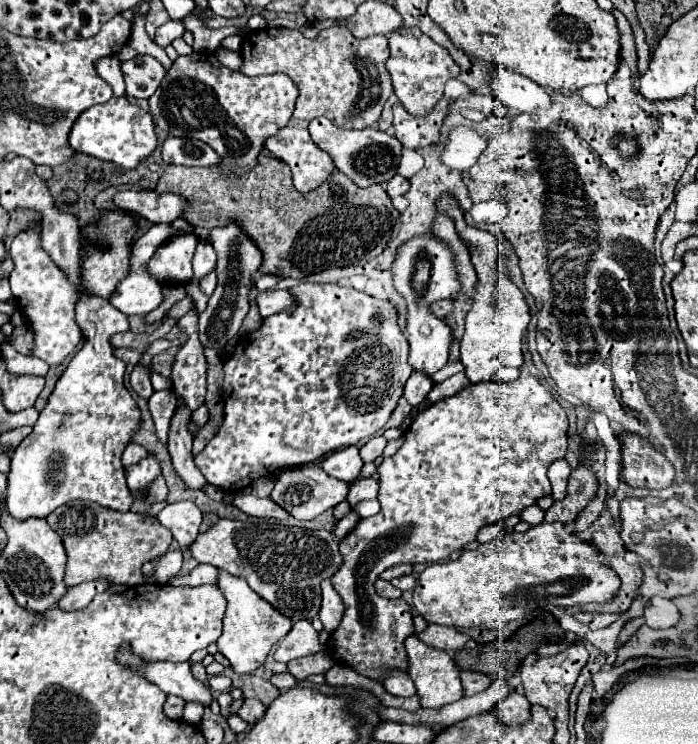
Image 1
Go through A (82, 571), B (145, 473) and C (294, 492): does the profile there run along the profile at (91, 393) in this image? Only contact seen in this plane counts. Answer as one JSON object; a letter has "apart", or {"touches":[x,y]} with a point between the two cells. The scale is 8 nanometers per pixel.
{"A":{"touches":[88,500]},"B":{"touches":[126,482]},"C":"apart"}

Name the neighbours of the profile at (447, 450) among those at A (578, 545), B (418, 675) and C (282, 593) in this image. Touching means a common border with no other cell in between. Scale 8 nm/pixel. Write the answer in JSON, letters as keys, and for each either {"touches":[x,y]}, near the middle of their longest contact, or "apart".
{"A":{"touches":[437,561]},"B":{"touches":[405,650]},"C":{"touches":[341,556]}}

